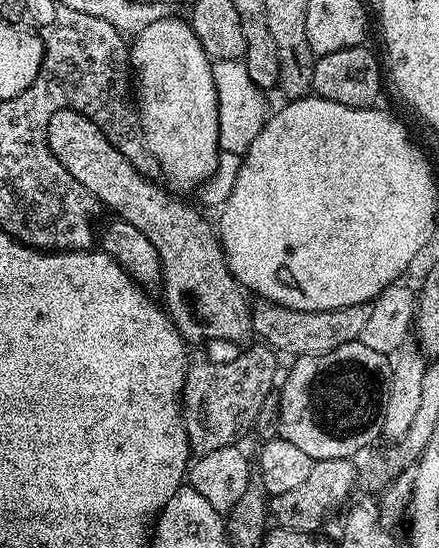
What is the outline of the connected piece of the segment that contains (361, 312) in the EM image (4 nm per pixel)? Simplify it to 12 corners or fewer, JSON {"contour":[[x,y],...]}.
{"contour":[[371,303],[295,311],[251,304],[252,330],[281,356],[360,338]]}

